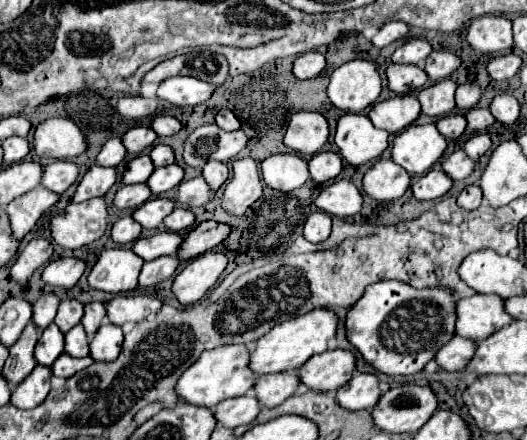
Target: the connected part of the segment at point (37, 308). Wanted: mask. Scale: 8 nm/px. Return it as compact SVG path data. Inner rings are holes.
M43 294L35 304L33 304L33 324L37 324L39 330L45 330L55 314L57 314L57 306L59 306L59 298L53 294Z

